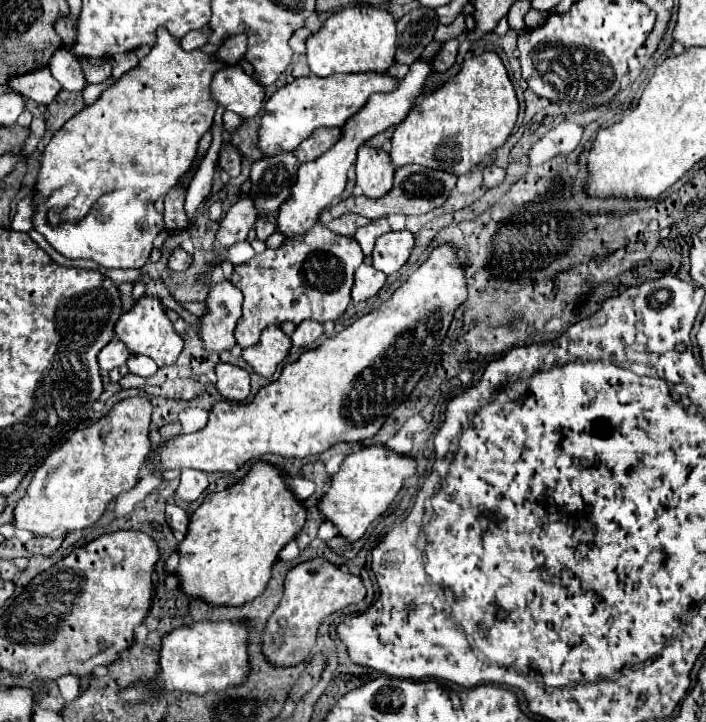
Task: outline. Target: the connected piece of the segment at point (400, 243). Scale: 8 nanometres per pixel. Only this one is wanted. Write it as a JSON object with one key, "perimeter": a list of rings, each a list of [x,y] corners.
{"perimeter":[[[409,230],[383,234],[375,242],[373,266],[385,274],[397,272],[409,260],[413,244],[415,244],[415,240]]]}

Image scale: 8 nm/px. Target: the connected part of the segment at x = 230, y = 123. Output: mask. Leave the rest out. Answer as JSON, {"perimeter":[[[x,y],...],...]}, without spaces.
{"perimeter":[[[225,112],[225,114],[223,114],[223,128],[225,128],[229,134],[237,132],[241,124],[245,124],[245,118],[239,118],[239,114],[235,114],[235,112]]]}

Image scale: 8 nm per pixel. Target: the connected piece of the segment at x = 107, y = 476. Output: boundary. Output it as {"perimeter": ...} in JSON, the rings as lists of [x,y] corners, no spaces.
{"perimeter":[[[125,398],[117,402],[107,416],[77,430],[35,470],[25,496],[15,504],[13,526],[37,536],[51,536],[95,524],[103,516],[107,504],[131,490],[139,480],[139,468],[151,450],[151,410],[147,398]]]}

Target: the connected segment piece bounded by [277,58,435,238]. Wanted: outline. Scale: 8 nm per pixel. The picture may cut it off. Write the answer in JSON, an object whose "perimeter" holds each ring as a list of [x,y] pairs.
{"perimeter":[[[415,60],[415,64],[409,66],[409,72],[405,74],[403,80],[399,80],[399,86],[393,92],[385,92],[385,94],[371,94],[371,98],[365,102],[363,110],[359,110],[359,114],[355,114],[355,118],[347,120],[347,126],[343,126],[343,134],[339,136],[339,142],[335,142],[335,146],[331,146],[331,150],[323,152],[317,160],[307,162],[303,166],[299,166],[297,172],[297,180],[291,188],[291,196],[283,202],[279,216],[277,216],[277,224],[279,230],[287,236],[293,238],[297,234],[307,232],[309,228],[313,228],[313,224],[319,218],[319,212],[329,208],[335,196],[341,196],[341,192],[345,190],[347,184],[347,172],[355,162],[357,156],[357,148],[361,144],[365,144],[371,136],[377,136],[379,132],[385,132],[391,126],[397,126],[399,122],[403,122],[403,118],[409,114],[409,110],[413,108],[415,100],[423,94],[425,90],[425,82],[427,78],[435,74],[433,70],[433,60]]]}

